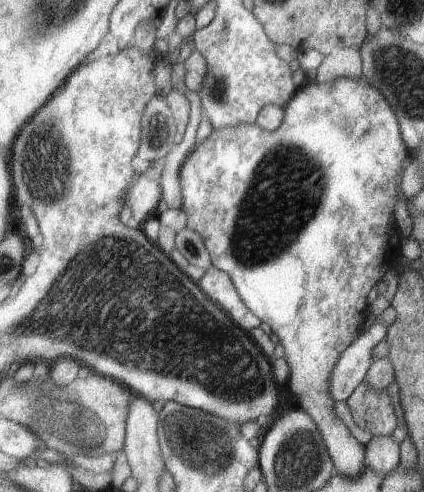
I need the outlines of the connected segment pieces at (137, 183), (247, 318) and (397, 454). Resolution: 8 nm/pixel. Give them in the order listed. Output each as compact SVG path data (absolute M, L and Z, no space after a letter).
M160 165L154 166L137 175L132 181L131 190L125 199L125 206L132 208L136 220L142 220L144 216L154 217L157 214L158 202L162 198L162 186L160 185Z
M211 266L197 285L214 304L218 305L242 330L250 332L261 320L243 303L232 279L226 272Z
M390 434L372 436L365 449L366 466L380 472L382 476L392 472L401 462L401 445Z

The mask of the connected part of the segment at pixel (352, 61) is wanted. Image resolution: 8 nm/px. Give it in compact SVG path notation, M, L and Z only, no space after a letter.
M343 48L336 54L324 57L322 64L317 68L315 81L318 83L340 77L360 78L363 76L363 60L357 48Z

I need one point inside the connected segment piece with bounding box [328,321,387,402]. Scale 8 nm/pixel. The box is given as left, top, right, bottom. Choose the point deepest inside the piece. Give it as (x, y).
(355, 361)

